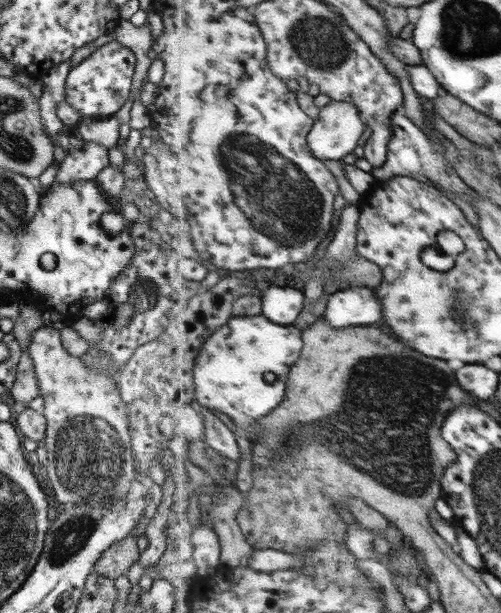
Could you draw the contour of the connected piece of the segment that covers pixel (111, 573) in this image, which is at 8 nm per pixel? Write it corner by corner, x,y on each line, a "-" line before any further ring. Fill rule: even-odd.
129,536
112,544
107,550
102,551
93,565
93,570
111,580
125,575
128,567
138,559
141,552
136,547
136,541
135,537

